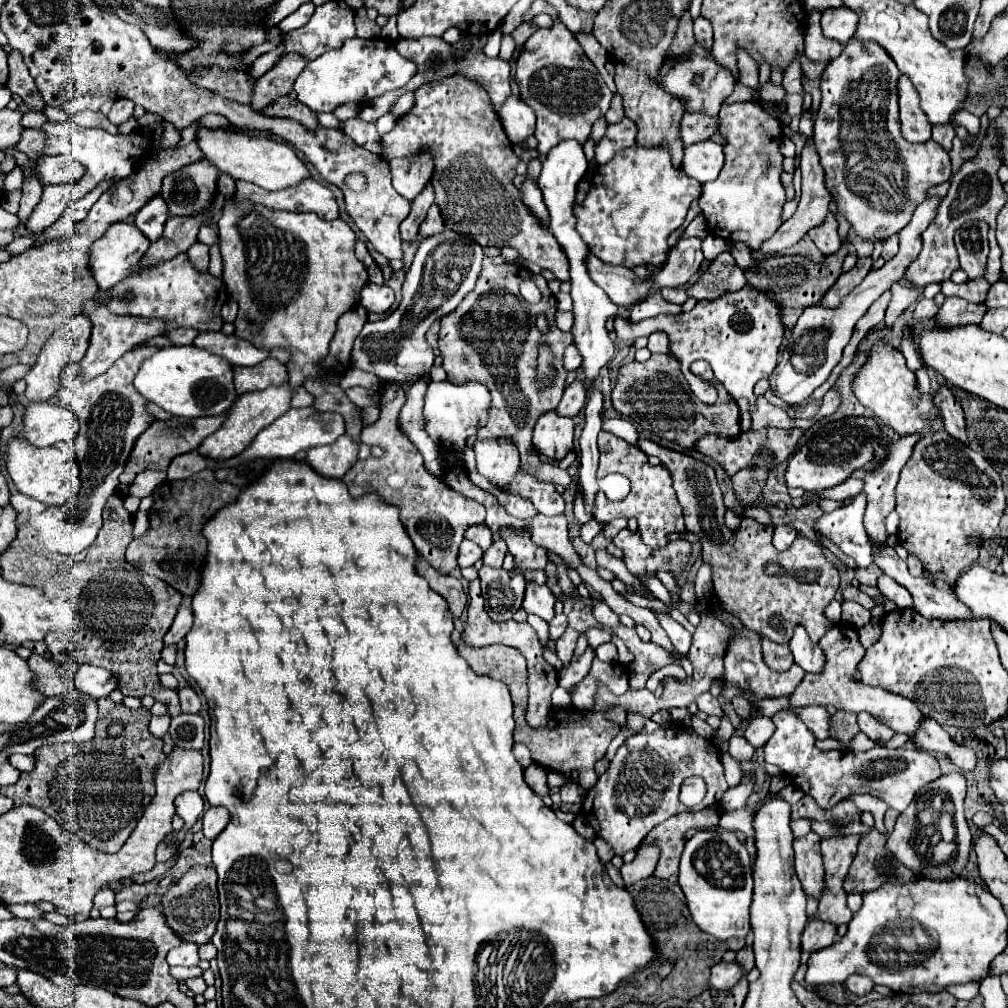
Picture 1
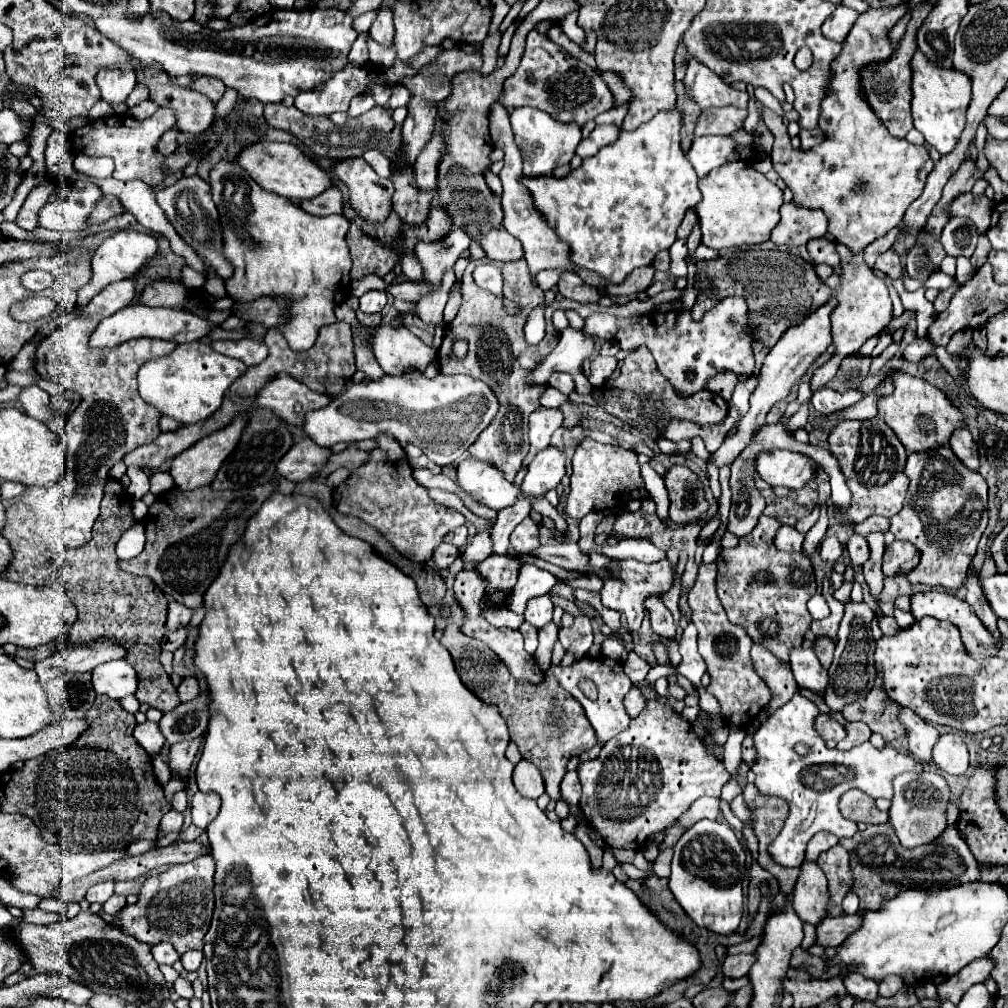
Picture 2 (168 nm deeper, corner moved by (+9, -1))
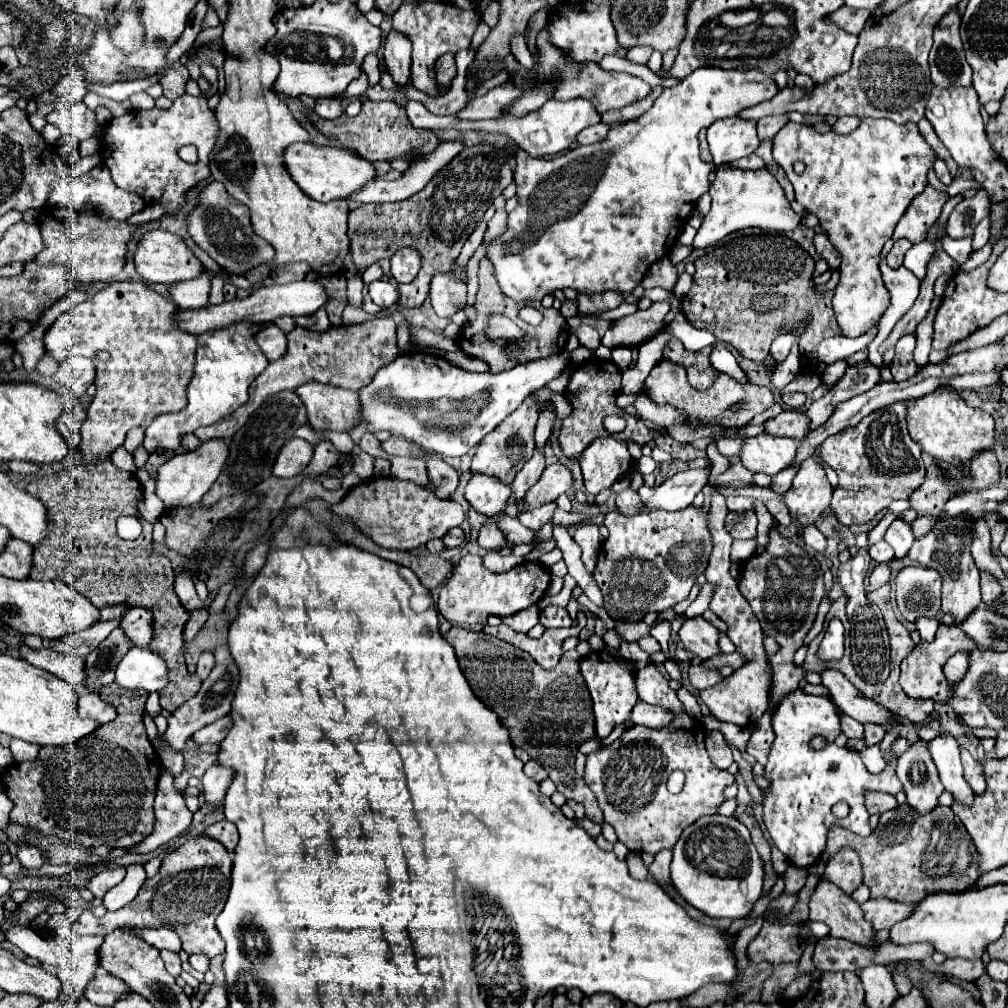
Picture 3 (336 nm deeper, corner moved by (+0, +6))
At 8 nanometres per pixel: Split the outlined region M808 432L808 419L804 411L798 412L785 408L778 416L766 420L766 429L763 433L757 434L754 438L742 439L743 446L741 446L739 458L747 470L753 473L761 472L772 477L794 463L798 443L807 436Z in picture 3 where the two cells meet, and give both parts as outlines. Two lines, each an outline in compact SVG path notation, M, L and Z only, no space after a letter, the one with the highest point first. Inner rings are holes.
M785 408L778 416L766 420L764 431L775 436L793 438L800 443L809 432L808 419L806 419L804 411L798 412Z
M763 433L743 438L739 458L747 470L769 476L783 471L794 463L798 443L793 438Z

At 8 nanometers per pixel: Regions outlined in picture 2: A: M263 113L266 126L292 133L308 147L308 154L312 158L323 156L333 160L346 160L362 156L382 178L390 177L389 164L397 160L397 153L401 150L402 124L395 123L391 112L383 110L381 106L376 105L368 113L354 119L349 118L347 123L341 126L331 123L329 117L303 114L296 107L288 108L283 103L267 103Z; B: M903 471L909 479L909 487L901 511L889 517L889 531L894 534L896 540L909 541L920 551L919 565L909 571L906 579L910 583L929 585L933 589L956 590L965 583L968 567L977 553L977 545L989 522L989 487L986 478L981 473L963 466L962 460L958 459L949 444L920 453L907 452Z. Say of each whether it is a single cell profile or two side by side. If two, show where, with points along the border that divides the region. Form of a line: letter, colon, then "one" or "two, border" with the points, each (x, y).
A: two, border (361, 155), (368, 147), (375, 147), (390, 162)
B: one

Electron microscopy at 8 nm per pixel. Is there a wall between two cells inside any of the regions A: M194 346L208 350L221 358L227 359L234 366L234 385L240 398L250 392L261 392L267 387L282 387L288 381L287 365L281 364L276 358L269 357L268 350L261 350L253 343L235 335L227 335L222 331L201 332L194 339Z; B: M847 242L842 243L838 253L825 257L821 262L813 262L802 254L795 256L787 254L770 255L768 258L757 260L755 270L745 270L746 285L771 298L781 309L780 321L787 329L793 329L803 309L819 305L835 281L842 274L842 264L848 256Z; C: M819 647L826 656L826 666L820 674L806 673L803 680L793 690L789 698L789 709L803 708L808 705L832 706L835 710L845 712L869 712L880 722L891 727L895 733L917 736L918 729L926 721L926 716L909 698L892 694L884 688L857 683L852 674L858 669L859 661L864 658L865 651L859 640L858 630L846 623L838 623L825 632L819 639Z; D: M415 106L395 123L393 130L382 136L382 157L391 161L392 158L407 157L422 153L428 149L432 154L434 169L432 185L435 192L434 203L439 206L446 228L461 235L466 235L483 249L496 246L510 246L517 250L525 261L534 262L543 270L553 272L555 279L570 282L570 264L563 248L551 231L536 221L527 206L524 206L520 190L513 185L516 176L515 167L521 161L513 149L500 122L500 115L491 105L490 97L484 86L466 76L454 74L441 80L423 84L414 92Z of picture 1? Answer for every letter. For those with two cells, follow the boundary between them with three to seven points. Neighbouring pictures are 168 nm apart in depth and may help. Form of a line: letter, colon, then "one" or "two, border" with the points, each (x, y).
A: two, border (268, 357), (254, 365), (237, 365), (234, 367)
B: one
C: one
D: one

